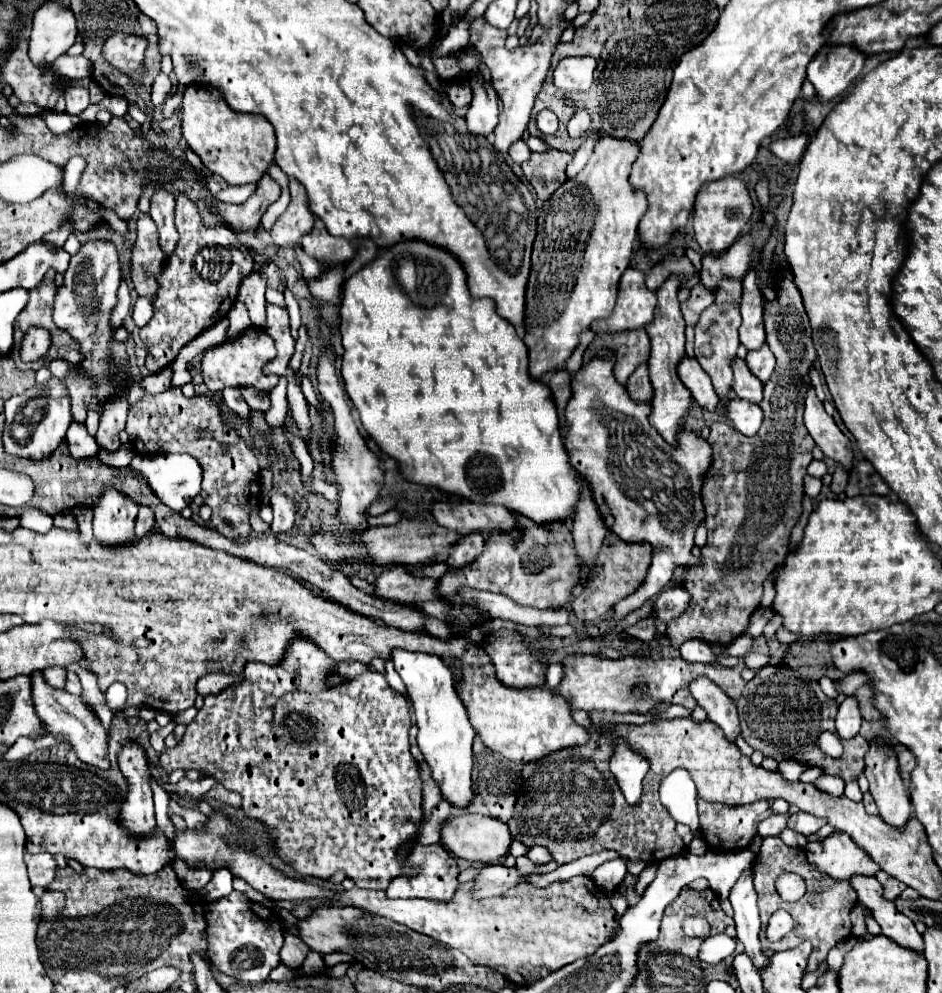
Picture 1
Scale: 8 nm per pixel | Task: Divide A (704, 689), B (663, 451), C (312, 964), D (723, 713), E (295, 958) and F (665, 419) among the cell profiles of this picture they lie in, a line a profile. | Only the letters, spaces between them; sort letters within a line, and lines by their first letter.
A D
B
C
E
F

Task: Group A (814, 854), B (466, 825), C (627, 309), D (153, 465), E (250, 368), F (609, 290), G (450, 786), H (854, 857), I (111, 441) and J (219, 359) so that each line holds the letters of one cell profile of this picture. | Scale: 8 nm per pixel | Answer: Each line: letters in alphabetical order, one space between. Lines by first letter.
A H
B
C
D
E J
F
G
I

